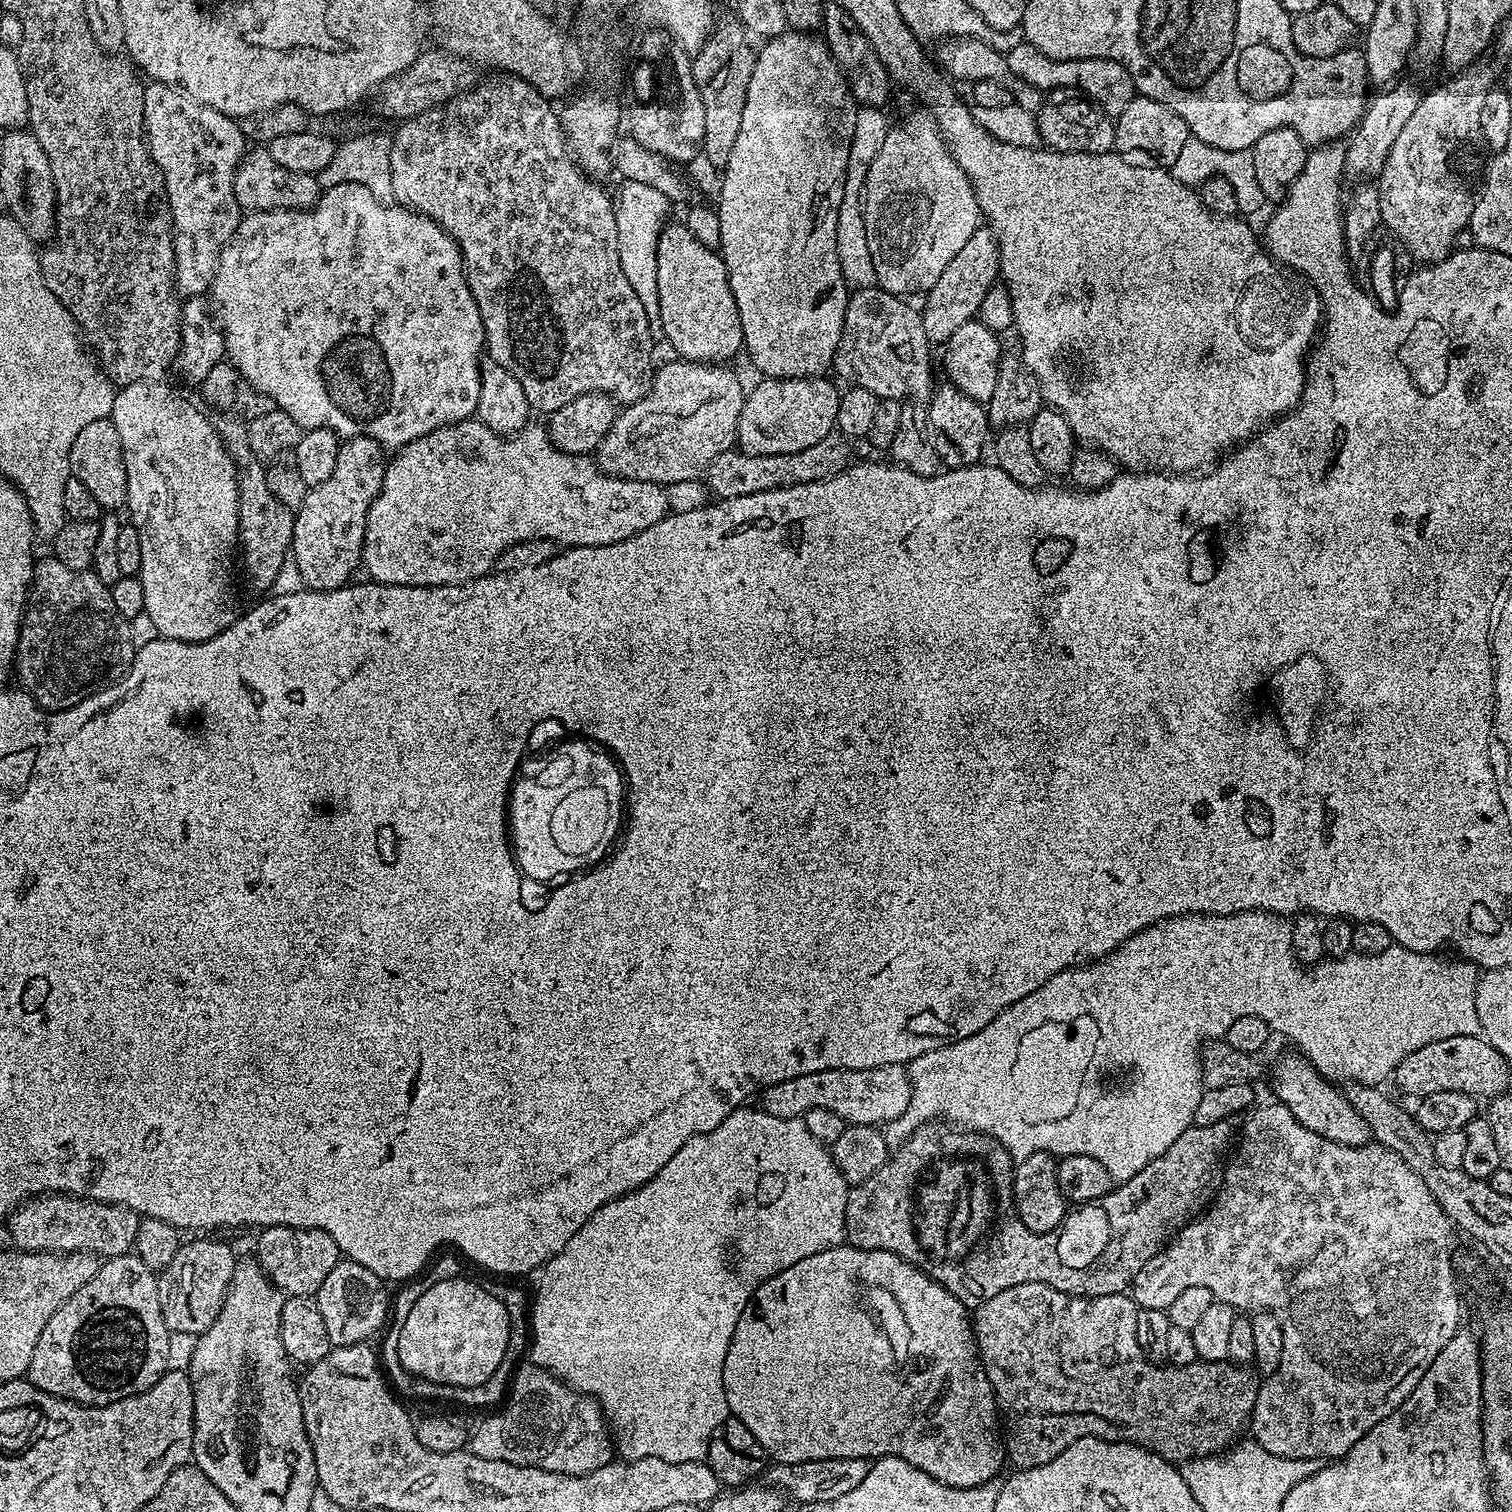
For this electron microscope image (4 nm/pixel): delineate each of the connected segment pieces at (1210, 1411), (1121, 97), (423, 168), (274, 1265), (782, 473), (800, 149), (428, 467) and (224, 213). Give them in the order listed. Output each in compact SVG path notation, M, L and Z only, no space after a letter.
M1026 1282L1022 1286L1010 1286L1010 1290L1002 1290L1002 1294L994 1294L994 1298L990 1298L975 1309L976 1351L980 1354L980 1360L984 1363L984 1369L990 1378L990 1386L996 1395L998 1416L1002 1421L1003 1435L1006 1437L1007 1459L1011 1463L1013 1460L1017 1469L1042 1466L1050 1462L1050 1458L1058 1458L1058 1454L1062 1454L1066 1446L1091 1436L1099 1440L1115 1440L1117 1444L1137 1444L1139 1448L1150 1450L1164 1460L1183 1462L1193 1460L1196 1456L1214 1456L1223 1453L1229 1446L1237 1443L1236 1435L1243 1428L1245 1431L1249 1427L1252 1411L1256 1405L1256 1395L1260 1389L1257 1377L1247 1367L1233 1364L1228 1360L1197 1359L1195 1364L1188 1364L1185 1368L1172 1371L1161 1366L1157 1361L1148 1359L1142 1346L1138 1346L1136 1341L1134 1313L1137 1307L1131 1295L1122 1292L1109 1296L1071 1296L1054 1290L1042 1282Z
M1023 43L1014 46L1014 50L1006 53L1010 69L1020 78L1043 90L1054 88L1078 88L1085 96L1096 101L1109 116L1115 118L1130 106L1130 102L1138 95L1134 82L1123 66L1106 58L1078 58L1077 60L1055 60L1033 44Z
M496 74L493 80L484 80L478 84L445 104L410 117L411 123L400 132L395 146L390 146L390 179L394 186L392 200L401 208L411 208L430 218L446 234L450 234L450 238L454 238L464 255L464 277L468 279L474 302L478 302L478 314L482 314L487 355L500 366L506 366L506 370L518 378L522 390L526 390L529 405L535 411L537 408L543 414L551 414L566 402L587 392L607 392L613 400L624 406L638 402L652 385L654 341L646 310L642 310L642 302L638 302L634 286L630 286L630 282L626 282L626 274L622 274L613 197L600 185L603 183L583 172L569 155L564 129L560 127L557 109L552 109L553 101L549 97L534 90L534 86L530 86L530 82L521 76L511 74Z
M270 1226L259 1233L256 1240L255 1259L265 1272L288 1296L315 1296L318 1286L326 1279L326 1274L342 1258L342 1253L334 1238L326 1230L317 1228L291 1228L290 1226Z
M839 434L822 438L822 442L814 442L814 446L802 450L798 454L746 454L739 450L723 452L710 462L706 473L706 487L713 497L721 500L742 498L746 494L762 494L766 490L789 488L799 484L809 484L830 478L848 467L849 441Z
M789 30L780 36L771 37L765 44L768 45L757 51L754 74L750 74L750 86L746 90L746 107L742 109L742 130L738 130L734 150L730 150L730 158L722 169L724 181L720 184L720 204L718 203L722 238L718 251L724 258L730 290L738 306L744 335L743 351L746 356L748 352L753 366L758 371L764 372L760 374L768 378L823 377L827 373L824 371L832 368L832 359L838 350L838 342L842 338L842 326L846 318L846 306L850 295L838 254L838 210L842 206L847 159L850 155L850 142L854 137L854 118L858 105L848 89L842 70L836 64L836 59L828 52L828 45L819 35Z
M478 418L463 420L457 424L447 424L436 428L430 434L404 445L395 453L396 456L387 461L382 486L379 494L370 506L370 514L366 522L366 538L364 539L363 571L368 571L377 584L393 584L394 586L414 586L415 588L437 588L451 584L465 584L480 576L487 576L497 567L500 555L510 546L523 540L546 538L556 541L560 546L606 546L614 542L622 542L626 538L634 538L634 534L642 534L642 530L650 530L658 521L669 515L668 493L661 485L637 480L623 480L617 476L598 474L598 464L588 456L575 456L558 450L548 436L547 427L529 423L520 432L501 434L490 430Z
M164 100L164 104L148 104L148 121L144 123L144 135L152 161L162 170L172 211L172 237L176 255L176 291L181 297L204 296L216 277L216 265L220 263L220 250L240 229L242 209L234 198L234 174L246 155L246 139L239 123L233 117L222 114L196 100L192 104L180 104L180 100Z

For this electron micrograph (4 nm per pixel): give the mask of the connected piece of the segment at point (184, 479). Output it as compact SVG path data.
M151 380L123 385L114 398L110 419L118 430L126 462L126 512L132 515L130 523L140 532L142 542L139 577L146 593L144 612L158 625L163 639L193 644L214 638L238 615L236 592L228 571L232 568L232 548L234 552L240 534L240 481L237 461L225 448L215 423L166 385Z

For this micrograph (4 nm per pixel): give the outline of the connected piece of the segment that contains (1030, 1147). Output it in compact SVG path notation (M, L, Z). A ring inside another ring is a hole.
M1235 912L1229 916L1193 914L1165 918L1134 934L1104 959L1093 960L1091 964L1068 968L1064 972L1054 974L1054 978L1038 986L1034 994L1026 994L1026 998L1002 1010L1002 1014L998 1014L998 1018L994 1018L990 1026L982 1026L978 1034L970 1034L970 1038L962 1038L938 1050L930 1050L930 1054L922 1054L909 1060L906 1067L912 1083L910 1106L906 1106L906 1110L898 1119L883 1125L884 1138L890 1146L899 1146L921 1131L922 1126L931 1125L933 1122L947 1122L961 1130L984 1132L993 1136L1010 1153L1013 1161L1024 1160L1035 1152L1051 1152L1057 1158L1089 1156L1098 1158L1098 1162L1102 1162L1106 1170L1110 1170L1113 1181L1123 1182L1134 1178L1134 1174L1154 1162L1154 1158L1166 1154L1166 1150L1170 1150L1170 1146L1174 1146L1174 1142L1182 1138L1186 1129L1193 1127L1194 1110L1198 1110L1198 1102L1206 1090L1204 1075L1200 1069L1202 1045L1209 1038L1227 1037L1230 1026L1246 1014L1278 1014L1286 1018L1292 1012L1316 1012L1316 1016L1324 1016L1324 1060L1329 1073L1336 1077L1352 1072L1351 1079L1355 1083L1373 1086L1383 1085L1383 1080L1387 1076L1389 1079L1395 1073L1396 1067L1400 1065L1402 1058L1406 1058L1406 1054L1414 1054L1414 1050L1422 1050L1422 1046L1430 1046L1430 1042L1438 1042L1442 1038L1481 1035L1476 1005L1476 965L1463 958L1439 960L1440 958L1430 952L1411 952L1409 948L1393 946L1377 956L1352 952L1347 956L1324 958L1311 965L1312 972L1307 972L1309 969L1302 966L1292 950L1291 923L1283 916L1276 916L1272 912Z

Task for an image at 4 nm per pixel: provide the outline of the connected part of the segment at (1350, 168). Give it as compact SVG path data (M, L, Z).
M1398 83L1385 87L1378 91L1380 93L1377 96L1375 93L1371 97L1368 107L1364 110L1364 117L1360 119L1346 144L1345 177L1379 177L1380 171L1386 166L1386 158L1390 158L1394 141L1398 139L1398 134L1402 134L1402 126L1406 126L1406 121L1413 116L1414 110L1418 110L1422 97L1421 90L1419 91L1412 84Z

